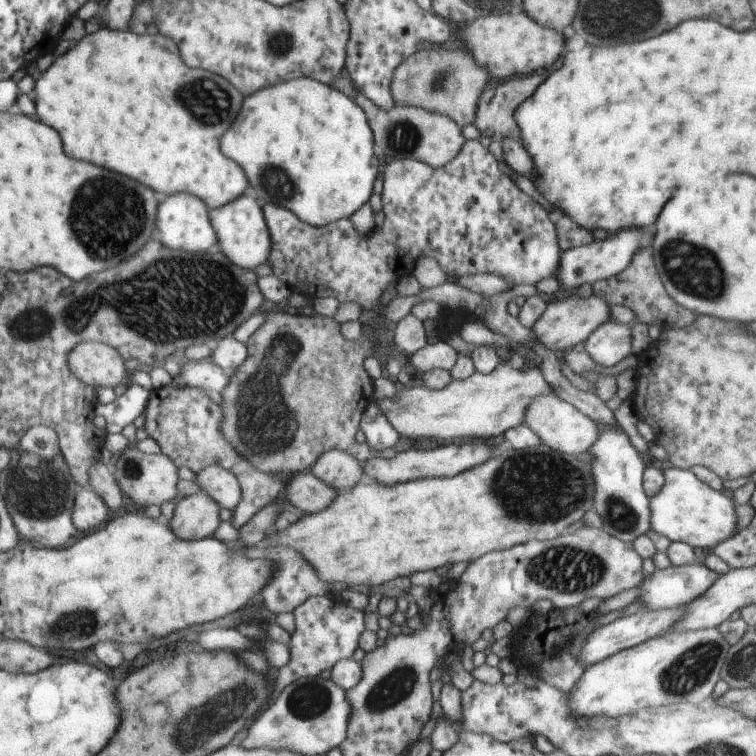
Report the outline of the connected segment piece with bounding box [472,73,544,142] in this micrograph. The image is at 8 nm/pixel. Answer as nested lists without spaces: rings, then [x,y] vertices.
[[[532,73],[521,77],[511,77],[509,80],[504,80],[503,83],[498,84],[496,88],[485,89],[476,102],[476,118],[474,118],[472,125],[481,134],[488,136],[493,141],[500,142],[504,138],[514,138],[514,140],[520,141],[520,128],[516,126],[514,112],[526,98],[530,98],[534,94],[542,80],[544,80],[542,76],[536,76]]]

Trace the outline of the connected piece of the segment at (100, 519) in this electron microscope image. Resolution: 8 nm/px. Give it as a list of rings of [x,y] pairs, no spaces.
[[[81,488],[74,498],[72,522],[74,522],[78,531],[93,531],[110,519],[108,512],[110,512],[110,509],[94,490]]]

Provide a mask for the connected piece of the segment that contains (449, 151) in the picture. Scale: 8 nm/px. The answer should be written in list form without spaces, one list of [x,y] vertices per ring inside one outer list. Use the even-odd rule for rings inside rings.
[[[360,93],[354,101],[362,108],[370,122],[370,128],[376,138],[378,158],[411,158],[429,164],[432,168],[440,168],[462,150],[467,140],[462,135],[461,127],[447,116],[428,114],[427,110],[420,110],[420,107],[414,106],[395,105],[390,110],[382,110]]]

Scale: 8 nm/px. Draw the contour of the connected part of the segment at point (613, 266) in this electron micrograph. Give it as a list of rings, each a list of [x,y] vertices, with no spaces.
[[[624,228],[618,234],[607,236],[604,240],[592,241],[592,244],[588,246],[564,250],[560,256],[560,268],[558,268],[556,280],[565,294],[567,291],[575,293],[581,285],[586,283],[593,286],[599,280],[606,280],[610,276],[620,274],[630,264],[636,250],[649,248],[652,242],[653,237],[640,228]]]

